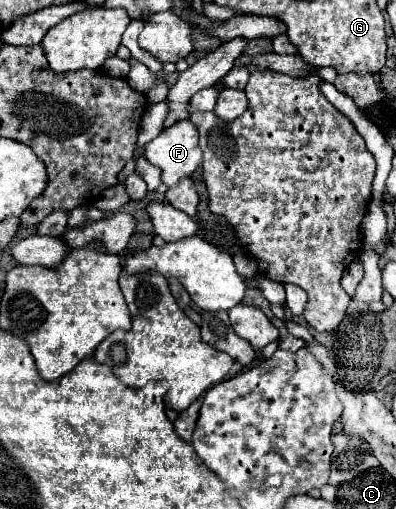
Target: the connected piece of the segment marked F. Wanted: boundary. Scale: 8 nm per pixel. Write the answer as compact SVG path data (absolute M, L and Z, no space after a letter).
M189 119L161 131L145 147L147 161L161 167L161 181L167 187L173 187L179 183L179 179L189 177L199 167L201 155L199 133Z

